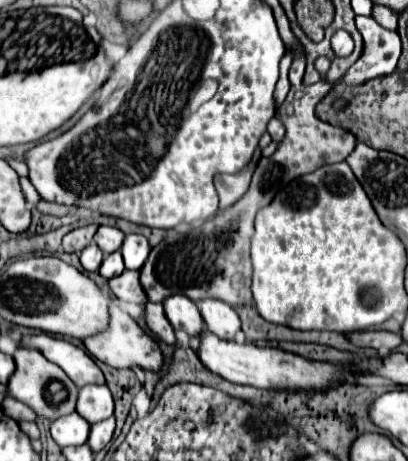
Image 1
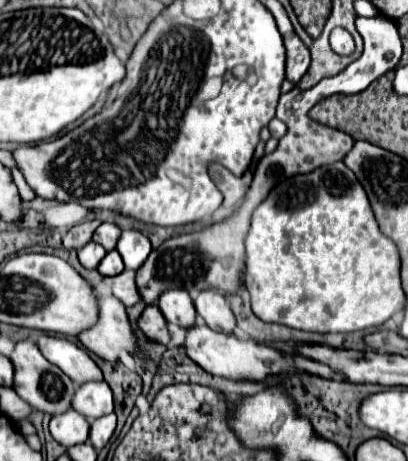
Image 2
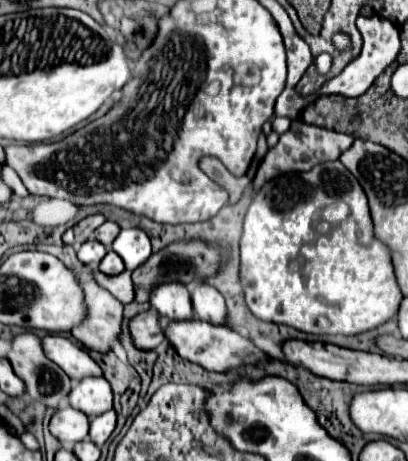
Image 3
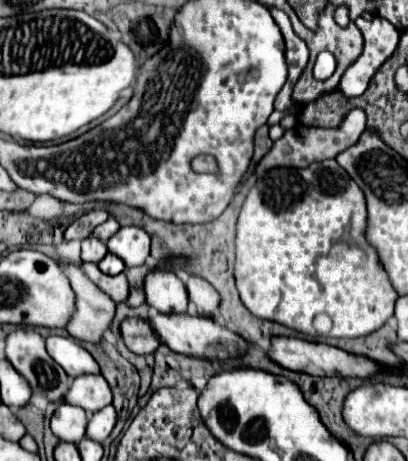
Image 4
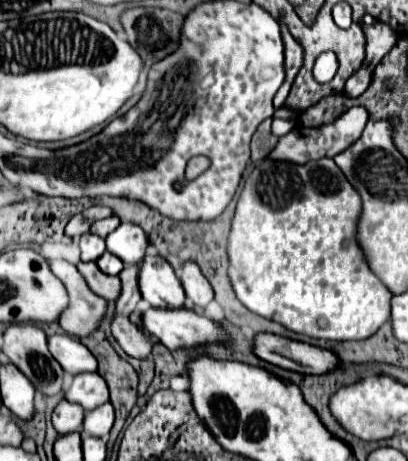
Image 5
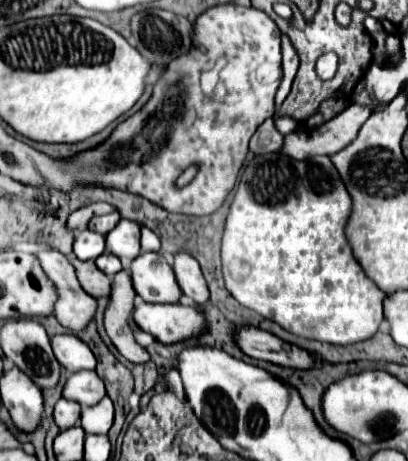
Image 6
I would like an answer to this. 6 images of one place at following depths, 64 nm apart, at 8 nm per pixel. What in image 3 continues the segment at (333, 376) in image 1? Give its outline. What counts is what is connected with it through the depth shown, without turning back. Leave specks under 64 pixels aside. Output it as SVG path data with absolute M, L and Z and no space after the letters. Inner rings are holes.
M164 320L164 336L180 352L182 358L192 360L208 370L230 370L242 364L258 364L264 360L264 352L258 350L248 338L236 334L228 326L216 326L204 320Z

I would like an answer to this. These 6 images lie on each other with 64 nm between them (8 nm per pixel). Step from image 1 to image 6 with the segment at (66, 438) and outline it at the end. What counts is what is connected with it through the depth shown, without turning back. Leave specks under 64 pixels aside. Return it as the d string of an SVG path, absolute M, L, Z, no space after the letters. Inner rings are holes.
M60 398L56 402L56 406L54 406L54 420L60 426L60 430L66 430L66 428L74 426L78 418L80 418L78 402L72 402L72 400L66 400L66 398Z

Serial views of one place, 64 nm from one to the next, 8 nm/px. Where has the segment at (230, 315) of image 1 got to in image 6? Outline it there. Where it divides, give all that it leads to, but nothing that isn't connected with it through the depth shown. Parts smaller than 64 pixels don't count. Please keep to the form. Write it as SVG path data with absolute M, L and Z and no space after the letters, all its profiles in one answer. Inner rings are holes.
M176 252L174 262L172 262L172 270L176 274L176 282L178 282L180 290L186 296L190 296L196 304L204 304L208 300L206 280L200 272L196 258L192 258L188 252Z

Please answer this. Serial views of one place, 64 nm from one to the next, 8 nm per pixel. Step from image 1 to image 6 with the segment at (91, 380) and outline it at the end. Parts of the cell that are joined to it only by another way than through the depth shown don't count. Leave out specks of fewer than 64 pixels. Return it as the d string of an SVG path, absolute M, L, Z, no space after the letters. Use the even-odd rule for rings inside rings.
M60 334L52 338L52 350L58 358L58 362L68 370L94 370L96 368L96 358L88 344L84 344L78 336L74 334Z

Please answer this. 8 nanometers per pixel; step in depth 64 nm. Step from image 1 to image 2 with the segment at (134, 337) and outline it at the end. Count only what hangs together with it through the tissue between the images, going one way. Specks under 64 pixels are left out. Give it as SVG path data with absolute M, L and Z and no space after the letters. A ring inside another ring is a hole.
M94 290L94 296L98 302L98 320L92 328L80 332L78 340L86 346L86 350L104 360L118 360L120 350L134 354L136 338L128 324L126 306L118 298L104 296L98 290Z

